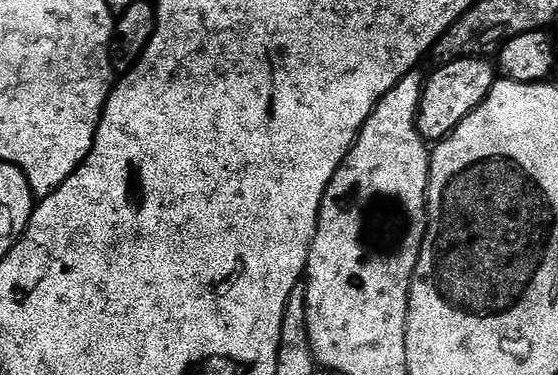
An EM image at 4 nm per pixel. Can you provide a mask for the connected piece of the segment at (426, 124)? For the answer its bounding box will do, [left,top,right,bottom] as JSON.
[418,58,496,145]

